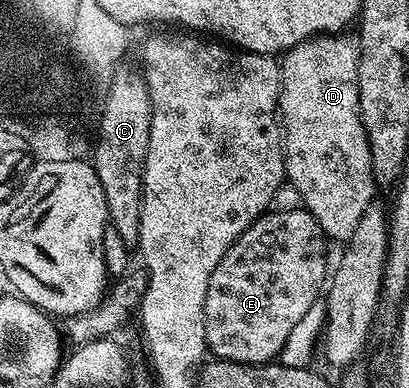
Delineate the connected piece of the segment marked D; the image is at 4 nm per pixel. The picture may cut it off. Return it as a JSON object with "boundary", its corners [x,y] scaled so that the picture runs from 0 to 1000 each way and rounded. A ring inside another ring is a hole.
{"boundary":[[[800,85],[785,95],[748,101],[687,144],[689,227],[680,232],[680,294],[685,335],[694,351],[699,461],[729,490],[736,531],[763,549],[775,575],[795,577],[797,544],[826,544],[817,554],[817,585],[853,601],[878,577],[885,544],[917,521],[919,474],[910,394],[895,335],[880,302],[880,240],[875,237],[875,116],[846,85]]]}

